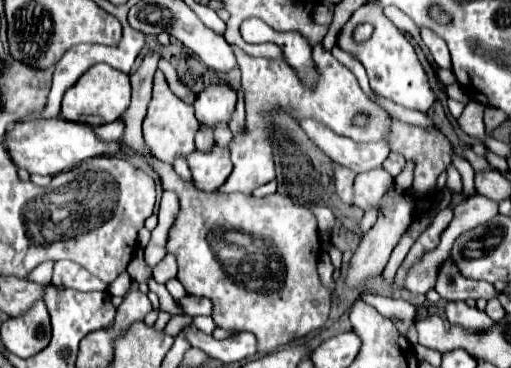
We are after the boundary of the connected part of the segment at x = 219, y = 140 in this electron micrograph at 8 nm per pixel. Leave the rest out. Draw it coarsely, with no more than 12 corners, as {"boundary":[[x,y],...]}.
{"boundary":[[219,124],[213,128],[215,144],[229,146],[231,130],[229,124]]}

